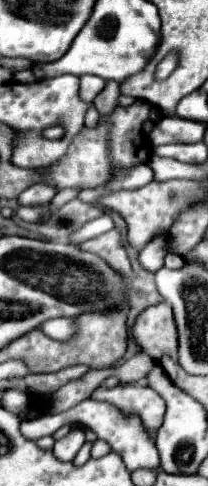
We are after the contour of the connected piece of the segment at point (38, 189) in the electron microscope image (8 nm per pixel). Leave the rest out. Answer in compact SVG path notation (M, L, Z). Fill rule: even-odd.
M37 184L37 186L29 186L25 192L21 192L17 202L19 202L19 206L43 206L43 204L49 204L55 194L57 194L57 190L53 190L51 186Z

